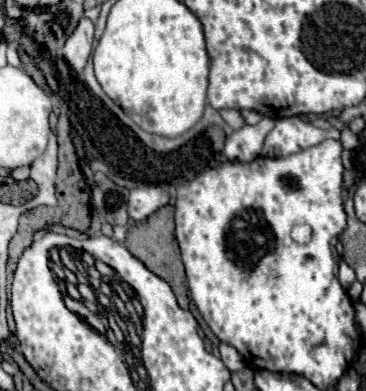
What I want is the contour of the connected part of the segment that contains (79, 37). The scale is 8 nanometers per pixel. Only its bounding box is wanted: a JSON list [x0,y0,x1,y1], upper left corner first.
[62,19,94,73]

